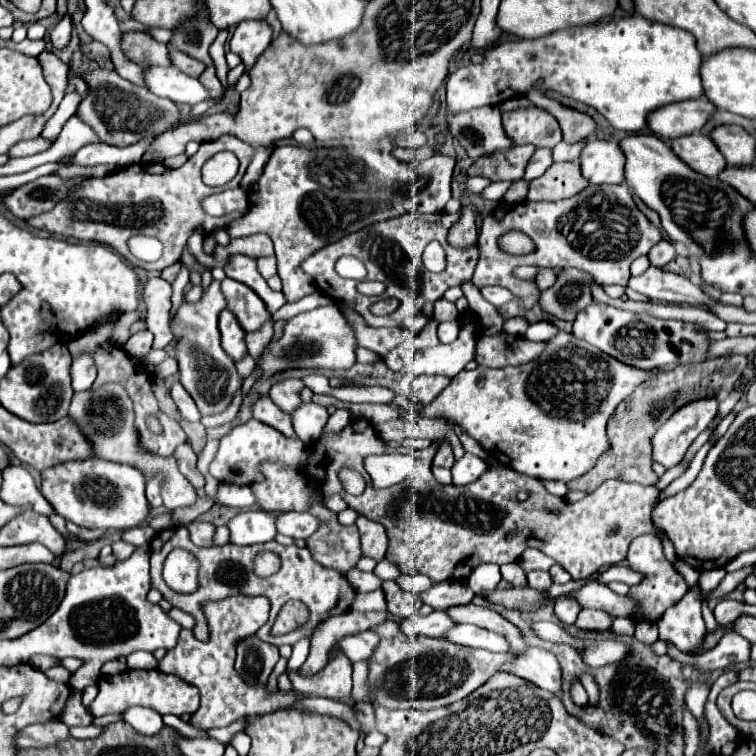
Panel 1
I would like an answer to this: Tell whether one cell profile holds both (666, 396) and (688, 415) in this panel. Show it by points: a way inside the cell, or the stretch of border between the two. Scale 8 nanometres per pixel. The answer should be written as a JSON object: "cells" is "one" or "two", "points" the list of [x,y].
{"cells":"two","points":[[653,462],[653,436],[671,417],[671,414],[687,405],[687,402],[691,400],[714,395]]}

